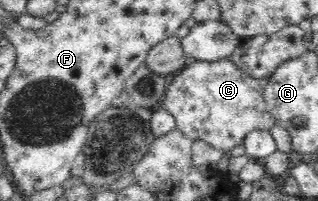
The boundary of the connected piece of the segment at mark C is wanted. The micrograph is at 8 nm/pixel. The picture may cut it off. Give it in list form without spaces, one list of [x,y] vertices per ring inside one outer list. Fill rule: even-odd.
[[[229,58],[212,62],[188,61],[178,73],[169,78],[166,93],[162,96],[162,101],[158,103],[157,108],[164,109],[174,116],[176,128],[180,129],[184,136],[193,141],[205,141],[218,151],[228,152],[244,144],[246,137],[252,131],[270,131],[276,125],[264,100],[264,88],[258,82],[258,78],[246,75]]]

